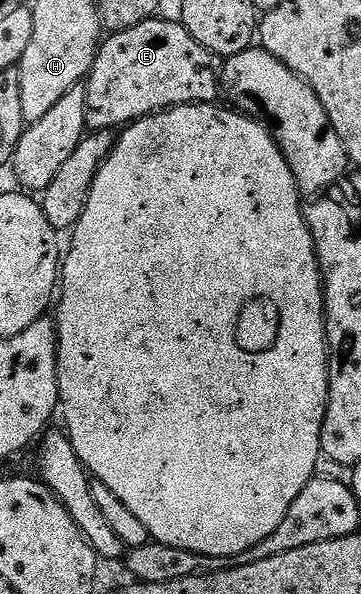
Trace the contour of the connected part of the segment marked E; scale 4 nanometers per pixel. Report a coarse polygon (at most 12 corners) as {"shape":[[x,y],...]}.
{"shape":[[179,20],[103,38],[88,129],[212,103],[222,61]]}

